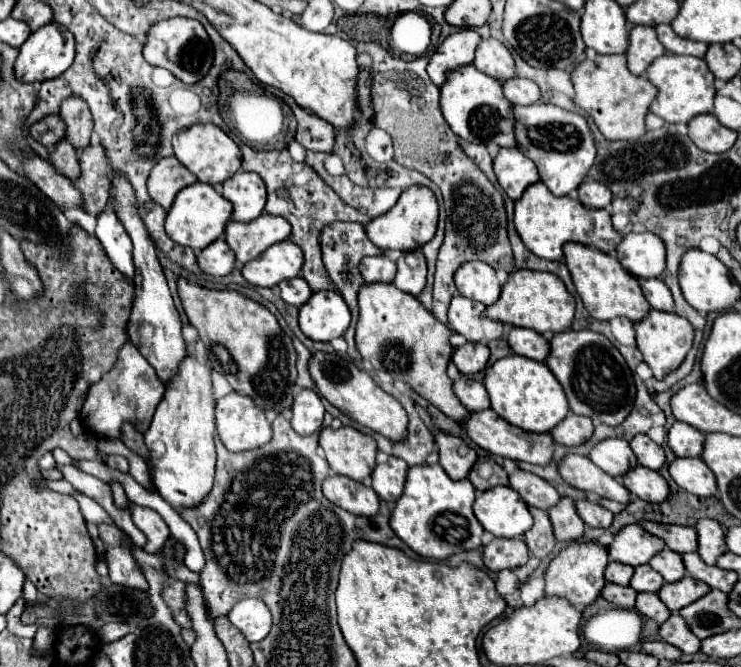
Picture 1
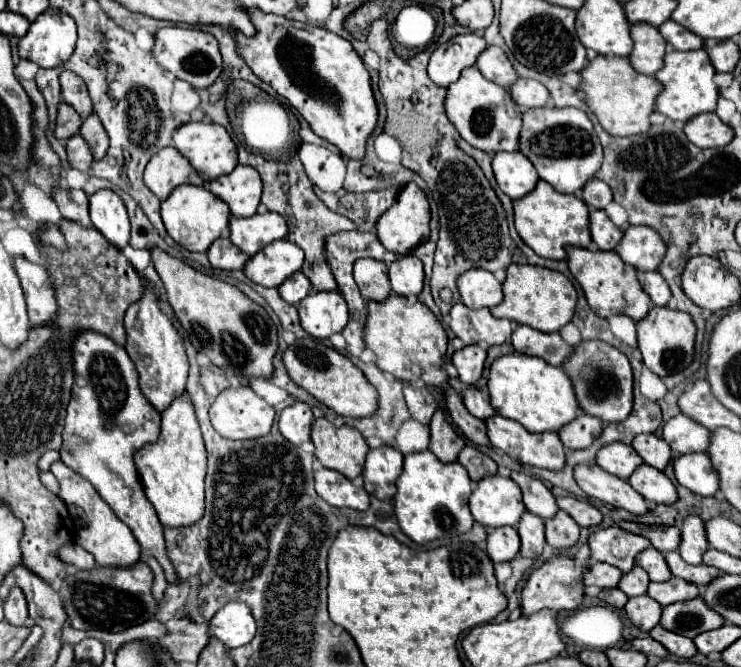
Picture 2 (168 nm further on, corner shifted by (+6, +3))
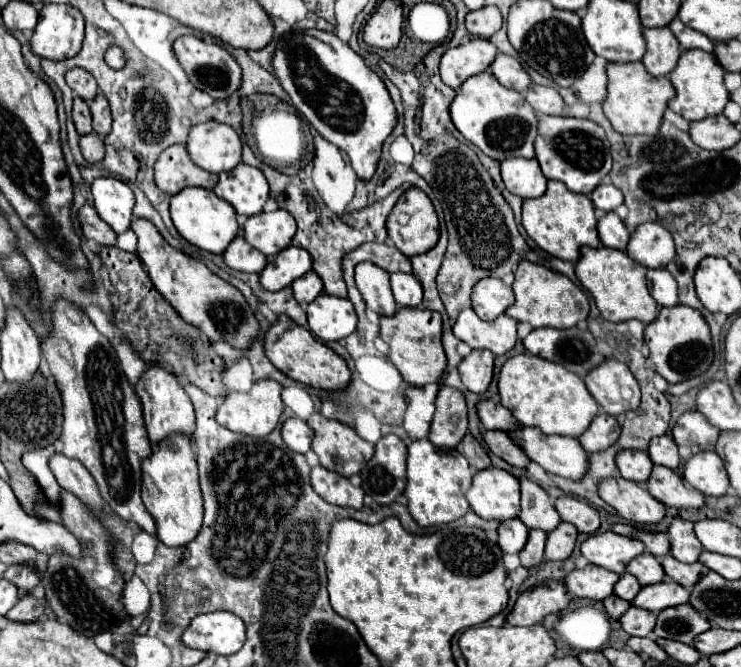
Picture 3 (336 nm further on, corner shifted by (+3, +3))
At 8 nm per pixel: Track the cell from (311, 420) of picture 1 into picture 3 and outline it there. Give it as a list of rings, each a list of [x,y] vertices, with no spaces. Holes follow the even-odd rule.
[[[289,418],[283,422],[283,442],[295,450],[305,454],[311,448],[311,440],[313,440],[313,432],[309,428],[309,424],[301,418]]]

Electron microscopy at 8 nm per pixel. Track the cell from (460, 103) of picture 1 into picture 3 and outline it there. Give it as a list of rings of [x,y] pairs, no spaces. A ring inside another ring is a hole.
[[[489,72],[467,78],[451,102],[451,118],[455,128],[475,144],[483,154],[503,160],[509,156],[533,158],[533,140],[537,136],[535,110],[525,102],[523,94],[501,86]]]

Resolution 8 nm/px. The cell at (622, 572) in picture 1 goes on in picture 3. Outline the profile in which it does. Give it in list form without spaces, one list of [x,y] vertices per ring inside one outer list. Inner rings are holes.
[[[589,564],[585,570],[573,570],[571,574],[567,574],[565,584],[571,596],[603,600],[613,594],[613,586],[617,584],[617,580],[619,580],[619,574],[607,568]]]

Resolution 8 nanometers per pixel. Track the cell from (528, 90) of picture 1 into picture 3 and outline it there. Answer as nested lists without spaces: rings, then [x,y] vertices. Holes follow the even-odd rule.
[[[531,84],[531,88],[527,88],[527,92],[525,92],[525,100],[527,100],[527,104],[531,104],[531,108],[537,114],[561,116],[563,108],[565,108],[565,102],[559,96],[559,92],[555,88],[549,88],[549,86]]]

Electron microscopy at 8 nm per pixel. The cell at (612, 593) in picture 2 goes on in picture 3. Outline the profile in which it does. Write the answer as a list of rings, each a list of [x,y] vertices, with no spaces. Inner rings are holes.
[[[607,596],[605,600],[603,600],[603,604],[605,604],[605,610],[607,610],[607,614],[611,616],[611,618],[615,618],[615,620],[619,620],[623,614],[625,614],[625,610],[631,606],[627,600],[623,600],[623,598],[619,598],[619,596]]]

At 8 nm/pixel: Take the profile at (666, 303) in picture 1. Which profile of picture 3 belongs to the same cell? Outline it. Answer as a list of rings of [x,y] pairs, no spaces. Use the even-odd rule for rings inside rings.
[[[665,268],[649,270],[647,282],[651,288],[651,296],[659,306],[675,306],[677,304],[677,282]]]

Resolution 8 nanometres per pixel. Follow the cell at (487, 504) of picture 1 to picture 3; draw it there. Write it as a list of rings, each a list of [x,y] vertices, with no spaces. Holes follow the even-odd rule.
[[[499,468],[481,470],[473,476],[473,486],[467,492],[467,500],[471,504],[471,510],[485,520],[503,522],[503,520],[517,518],[519,516],[519,480]]]

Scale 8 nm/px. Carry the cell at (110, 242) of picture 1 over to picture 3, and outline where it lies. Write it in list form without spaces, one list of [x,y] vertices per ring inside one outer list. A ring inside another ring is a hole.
[[[97,178],[91,184],[93,204],[103,222],[107,222],[115,234],[123,234],[131,228],[135,196],[131,188],[117,178]]]

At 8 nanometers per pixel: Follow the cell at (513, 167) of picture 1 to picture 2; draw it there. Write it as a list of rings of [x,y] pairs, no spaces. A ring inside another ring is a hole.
[[[498,152],[492,168],[500,190],[512,200],[522,198],[536,188],[538,172],[522,152]]]

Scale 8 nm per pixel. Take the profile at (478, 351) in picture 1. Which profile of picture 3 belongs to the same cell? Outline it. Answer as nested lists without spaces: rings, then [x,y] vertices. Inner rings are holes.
[[[473,350],[459,364],[459,374],[463,386],[475,394],[483,394],[493,378],[493,360],[495,356],[487,350]]]

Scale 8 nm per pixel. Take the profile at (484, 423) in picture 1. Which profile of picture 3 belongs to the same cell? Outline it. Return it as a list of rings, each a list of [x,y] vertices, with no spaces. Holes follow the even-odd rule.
[[[519,426],[509,434],[523,448],[527,458],[537,462],[549,474],[579,480],[589,468],[587,452],[575,438],[547,436],[539,428],[527,426]]]

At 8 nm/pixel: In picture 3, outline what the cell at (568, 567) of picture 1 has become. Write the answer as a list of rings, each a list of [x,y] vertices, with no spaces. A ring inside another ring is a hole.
[[[545,580],[543,584],[525,590],[517,598],[513,612],[507,616],[507,624],[511,626],[539,624],[547,614],[557,614],[565,610],[569,602],[571,596],[567,596],[563,580]]]

